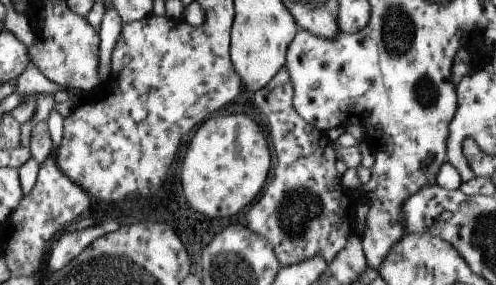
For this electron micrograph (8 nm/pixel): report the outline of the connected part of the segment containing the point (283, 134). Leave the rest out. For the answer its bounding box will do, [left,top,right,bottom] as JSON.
[245,65,355,266]

